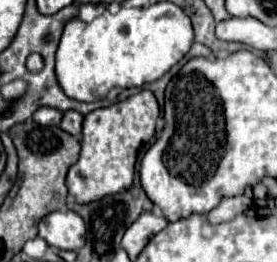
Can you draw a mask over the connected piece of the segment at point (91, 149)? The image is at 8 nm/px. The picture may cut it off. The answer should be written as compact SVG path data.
M140 90L128 100L116 102L108 108L90 112L84 118L84 138L78 162L68 170L66 186L78 204L90 204L110 196L114 192L126 192L134 180L134 166L138 150L148 144L156 132L156 120L160 116L160 106L150 90Z

